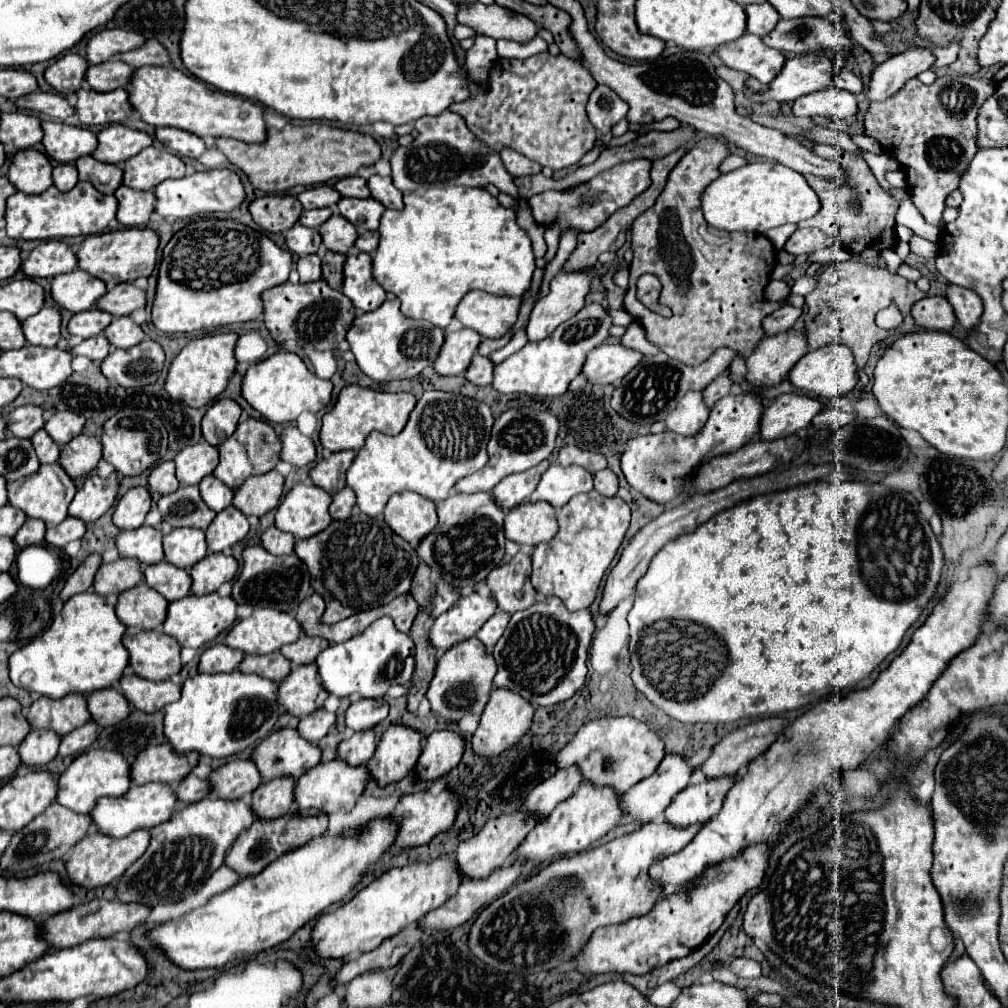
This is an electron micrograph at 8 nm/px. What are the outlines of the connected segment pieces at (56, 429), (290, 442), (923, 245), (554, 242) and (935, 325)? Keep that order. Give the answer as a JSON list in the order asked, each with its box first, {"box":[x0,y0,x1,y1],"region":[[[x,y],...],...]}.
[{"box":[44,411,86,445],"region":[[[60,411],[60,413],[54,413],[46,423],[44,423],[44,431],[52,437],[52,441],[56,445],[64,445],[68,443],[70,439],[74,439],[76,435],[82,433],[82,427],[84,427],[86,419],[76,415],[76,413],[70,413],[70,411]]]},{"box":[280,427,316,467],"region":[[[286,427],[280,435],[282,451],[280,459],[292,467],[306,467],[316,459],[316,449],[310,437],[304,437],[296,427]]]},{"box":[910,235,936,257],"region":[[[912,235],[910,249],[912,249],[912,253],[922,255],[922,257],[936,257],[936,245],[922,239],[922,237],[918,237],[918,235]]]},{"box":[544,225,560,263],"region":[[[550,225],[550,227],[546,227],[546,235],[544,235],[544,239],[546,239],[546,245],[548,245],[548,251],[546,251],[546,255],[544,255],[544,259],[546,259],[546,263],[550,263],[552,259],[554,259],[554,255],[556,255],[556,249],[558,249],[558,235],[560,231],[558,231],[558,225]]]},{"box":[912,297,956,331],"region":[[[924,297],[916,301],[912,307],[912,317],[916,325],[936,331],[950,331],[956,323],[954,309],[944,297]]]}]

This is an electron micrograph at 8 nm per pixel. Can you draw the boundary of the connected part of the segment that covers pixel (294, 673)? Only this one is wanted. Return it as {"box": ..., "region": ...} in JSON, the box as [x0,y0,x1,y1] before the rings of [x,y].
{"box":[278,665,328,717],"region":[[[304,665],[290,671],[290,675],[278,687],[278,703],[286,713],[294,717],[306,717],[308,713],[322,707],[328,693],[320,689],[320,679],[316,677],[316,665]]]}

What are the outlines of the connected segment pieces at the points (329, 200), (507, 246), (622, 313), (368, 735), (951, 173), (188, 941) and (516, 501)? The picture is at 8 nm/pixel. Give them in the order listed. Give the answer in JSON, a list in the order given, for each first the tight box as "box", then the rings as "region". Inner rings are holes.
[{"box":[298,185,340,209],"region":[[[316,185],[298,195],[298,201],[304,209],[320,209],[320,207],[332,207],[340,201],[340,193],[332,189],[330,185]]]},{"box":[372,187,536,329],"region":[[[420,187],[420,189],[414,189],[412,193],[404,193],[404,209],[402,209],[402,211],[386,209],[386,211],[382,213],[378,233],[380,233],[380,241],[378,241],[378,249],[376,249],[374,257],[372,257],[372,275],[374,275],[374,279],[384,287],[384,291],[394,293],[394,295],[400,299],[400,303],[402,303],[402,305],[400,305],[400,311],[402,311],[406,317],[430,321],[432,325],[436,325],[436,327],[440,327],[440,329],[446,329],[446,327],[448,327],[448,323],[450,323],[450,319],[454,317],[454,311],[456,311],[460,299],[462,299],[468,291],[480,289],[480,291],[486,291],[486,293],[492,293],[492,295],[522,297],[522,295],[528,291],[532,273],[534,273],[534,269],[536,269],[530,239],[528,239],[526,231],[518,227],[514,209],[502,207],[486,189],[468,189],[468,187],[428,187],[428,189],[426,189],[426,187]]]},{"box":[609,309,634,327],"region":[[[609,309],[614,325],[621,325],[627,327],[630,323],[634,322],[634,318],[625,310],[612,310]]]},{"box":[338,729,376,767],"region":[[[372,729],[364,733],[354,733],[348,741],[342,741],[338,745],[338,759],[346,761],[352,767],[364,765],[376,749],[376,735]]]},{"box":[864,75,996,225],"region":[[[944,75],[932,85],[912,79],[892,101],[870,105],[864,117],[866,135],[874,137],[906,169],[907,181],[914,185],[910,187],[912,203],[930,225],[940,223],[948,193],[958,189],[960,173],[968,169],[976,153],[978,109],[994,91],[996,85],[990,81],[964,75]]]},{"box":[146,817,398,971],"region":[[[378,817],[364,825],[364,833],[358,839],[328,837],[328,835],[316,837],[304,847],[276,859],[272,865],[268,865],[268,869],[264,869],[264,873],[258,873],[256,877],[240,879],[228,891],[210,897],[202,907],[196,907],[184,913],[182,917],[168,919],[156,925],[154,929],[146,933],[146,937],[150,939],[154,947],[158,947],[168,957],[168,961],[172,961],[176,967],[184,971],[210,969],[210,967],[220,969],[228,961],[260,953],[268,947],[276,947],[284,943],[286,939],[290,939],[296,929],[300,929],[302,925],[318,917],[328,905],[338,903],[344,897],[348,897],[350,889],[354,889],[354,885],[358,885],[358,881],[362,879],[362,871],[366,869],[366,865],[378,861],[382,853],[388,849],[388,843],[396,839],[396,829],[398,827],[392,825],[390,819]]]},{"box":[492,461,548,511],"region":[[[548,461],[544,465],[536,465],[536,469],[528,469],[528,473],[516,473],[512,477],[506,477],[504,481],[500,481],[500,485],[496,485],[496,489],[492,489],[492,499],[504,511],[518,507],[532,495],[546,469],[548,469]]]}]

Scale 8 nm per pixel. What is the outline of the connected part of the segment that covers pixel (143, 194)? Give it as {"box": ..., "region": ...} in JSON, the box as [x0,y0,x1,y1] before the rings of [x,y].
{"box":[114,185,156,227],"region":[[[120,185],[114,197],[118,199],[116,219],[120,225],[138,227],[138,225],[148,223],[154,211],[154,203],[156,203],[156,197],[152,191],[134,191],[134,189],[128,189],[126,185]]]}

